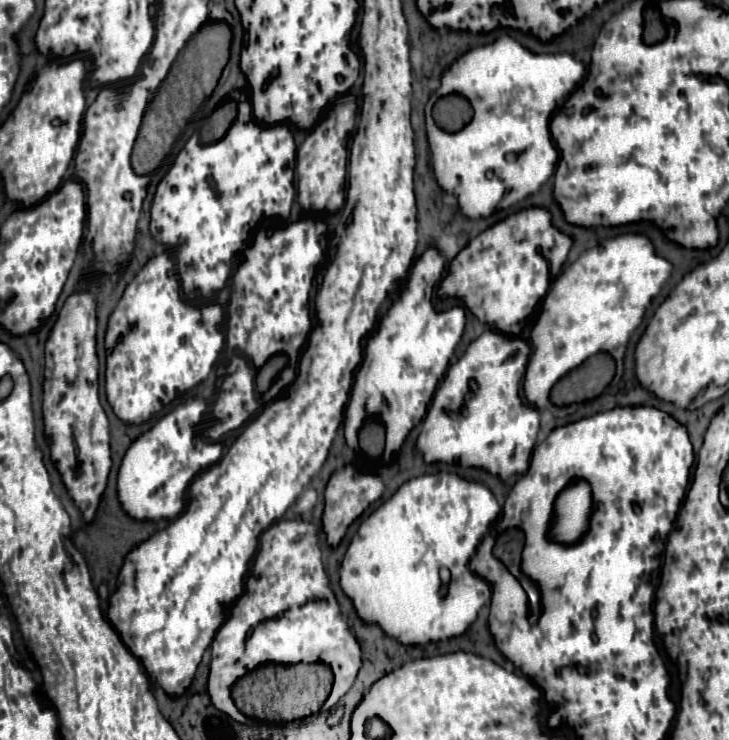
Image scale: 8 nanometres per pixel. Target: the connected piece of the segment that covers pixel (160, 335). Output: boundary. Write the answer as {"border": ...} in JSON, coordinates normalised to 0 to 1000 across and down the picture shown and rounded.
{"border":[[[230,343],[209,349],[173,386],[170,400],[154,422],[145,446],[145,465],[159,465],[156,470],[151,470],[151,478],[145,484],[145,535],[156,559],[167,570],[195,573],[214,557],[219,557],[228,546],[233,546],[244,532],[280,515],[307,468],[307,451],[299,443],[302,435],[305,416],[299,411],[285,411],[277,416],[266,416],[258,408],[250,411],[239,351]]]}

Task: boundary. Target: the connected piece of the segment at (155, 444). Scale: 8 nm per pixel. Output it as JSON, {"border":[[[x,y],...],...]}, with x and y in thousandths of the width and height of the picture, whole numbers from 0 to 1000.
{"border":[[[258,541],[217,568],[176,605],[162,638],[162,676],[176,697],[187,703],[241,700],[252,686],[252,665],[258,665],[272,638],[305,619],[303,599],[284,599],[266,586],[266,576],[277,568],[280,554],[280,543]]]}

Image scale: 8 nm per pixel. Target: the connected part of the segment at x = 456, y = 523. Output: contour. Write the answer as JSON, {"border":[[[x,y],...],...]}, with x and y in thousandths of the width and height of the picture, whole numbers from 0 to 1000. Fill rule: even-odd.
{"border":[[[587,641],[565,646],[494,708],[466,762],[466,795],[483,811],[497,841],[521,846],[532,859],[543,862],[554,873],[631,859],[645,849],[658,822],[668,818],[675,805],[672,789],[647,776],[642,759],[683,697],[686,684],[680,673],[656,651],[634,649],[626,641]],[[606,765],[619,773],[612,808],[601,805],[601,770]]]}

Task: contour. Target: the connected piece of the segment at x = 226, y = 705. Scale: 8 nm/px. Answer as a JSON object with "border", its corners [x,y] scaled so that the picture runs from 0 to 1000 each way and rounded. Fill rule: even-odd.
{"border":[[[406,700],[384,703],[359,719],[343,778],[337,781],[335,803],[326,805],[321,819],[316,819],[307,846],[302,846],[294,859],[285,916],[285,938],[291,951],[318,973],[335,978],[337,970],[316,946],[316,930],[343,903],[365,895],[444,895],[453,900],[458,911],[458,927],[447,946],[447,959],[480,932],[497,897],[494,870],[475,849],[466,819],[450,792],[450,778],[444,773],[439,749],[436,714]]]}

